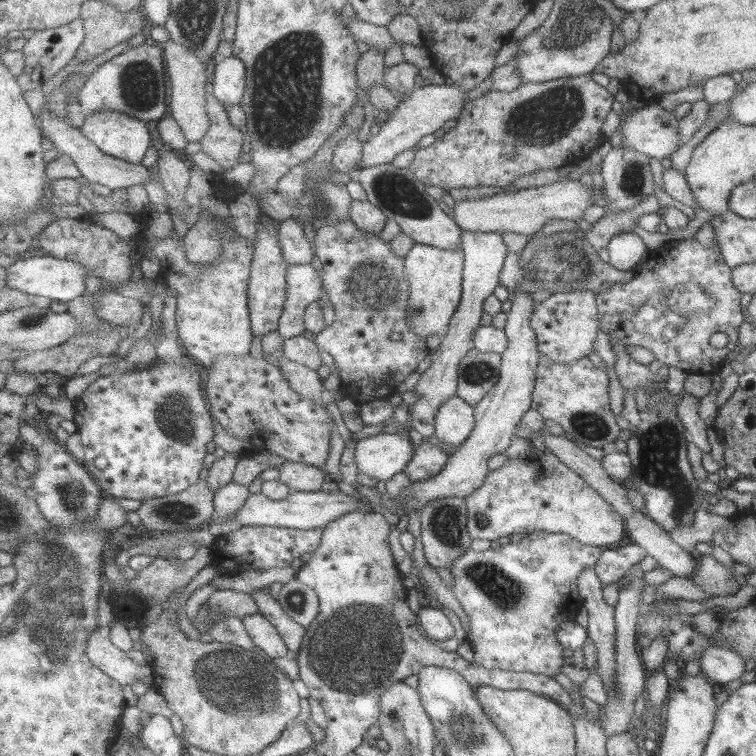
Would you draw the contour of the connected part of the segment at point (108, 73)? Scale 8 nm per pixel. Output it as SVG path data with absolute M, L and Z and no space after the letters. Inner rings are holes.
M162 44L132 47L101 65L81 90L81 103L88 115L101 110L125 112L140 120L162 120L168 116L168 91L165 49Z

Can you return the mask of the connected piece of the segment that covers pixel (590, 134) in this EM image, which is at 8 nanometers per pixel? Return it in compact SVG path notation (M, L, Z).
M591 74L548 82L524 83L512 92L491 90L465 106L456 129L438 138L431 146L420 148L411 169L427 185L439 186L449 191L464 187L508 187L513 186L519 178L536 173L537 170L576 166L605 142L602 123L612 108L612 102L614 95L606 87L596 83Z

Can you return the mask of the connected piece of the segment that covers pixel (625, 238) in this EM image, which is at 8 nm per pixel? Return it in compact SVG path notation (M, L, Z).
M634 232L616 234L607 245L611 266L620 271L633 271L642 258L651 253Z

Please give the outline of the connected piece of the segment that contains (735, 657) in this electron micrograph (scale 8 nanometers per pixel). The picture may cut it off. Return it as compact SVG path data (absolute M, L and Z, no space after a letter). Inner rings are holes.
M722 643L709 646L703 652L700 663L701 674L713 680L719 687L736 680L736 678L742 678L742 674L746 672L743 656Z

